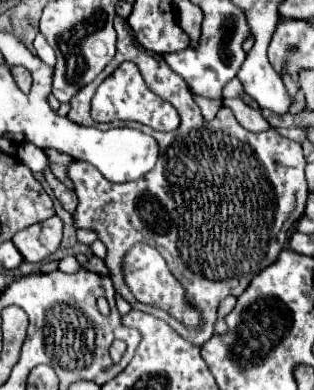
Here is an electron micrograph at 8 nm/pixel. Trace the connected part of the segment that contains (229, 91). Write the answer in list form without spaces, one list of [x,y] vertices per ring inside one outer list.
[[[233,78],[225,88],[223,88],[223,98],[241,98],[245,104],[251,106],[251,96],[243,90],[243,84],[239,84],[237,78]]]

